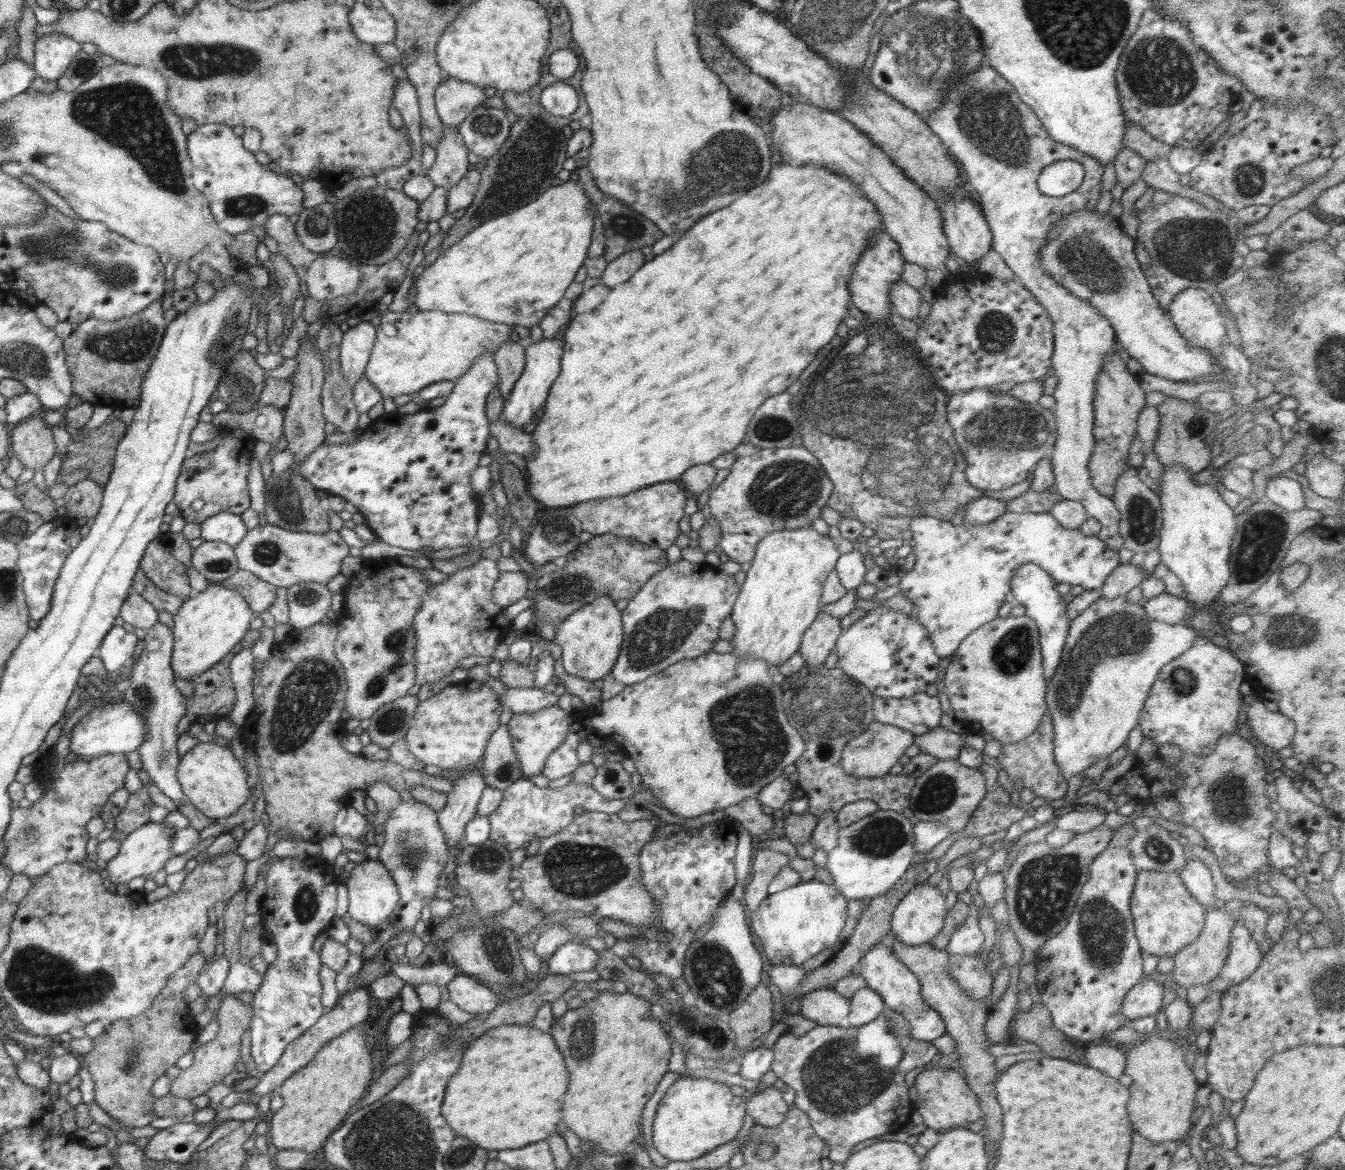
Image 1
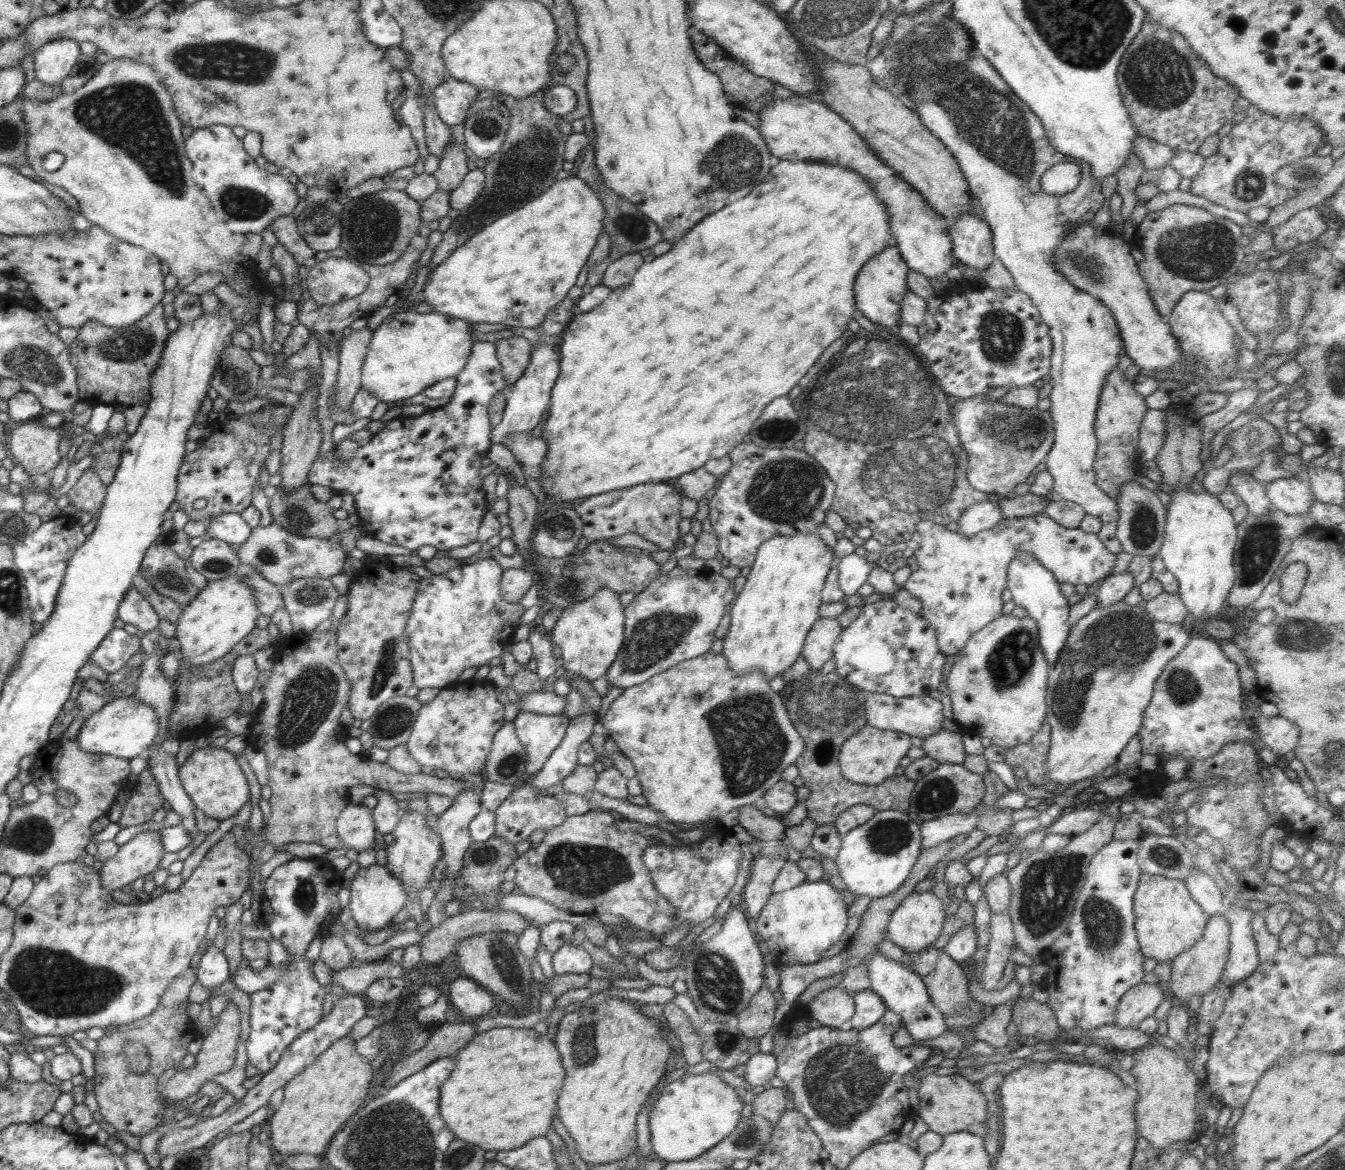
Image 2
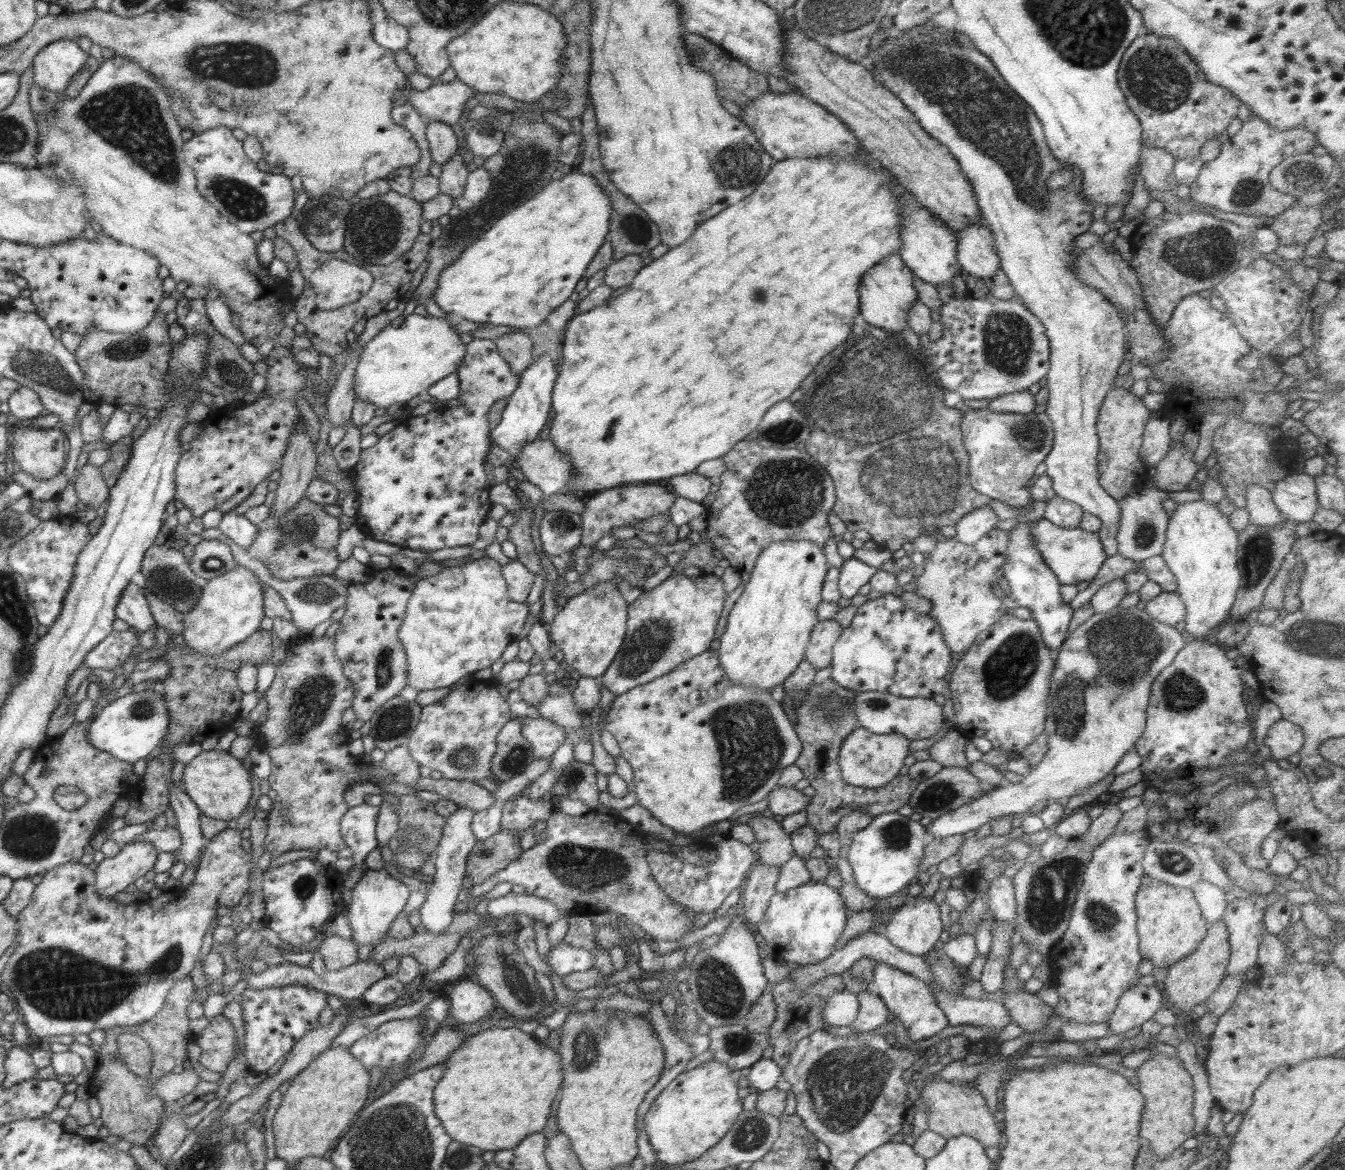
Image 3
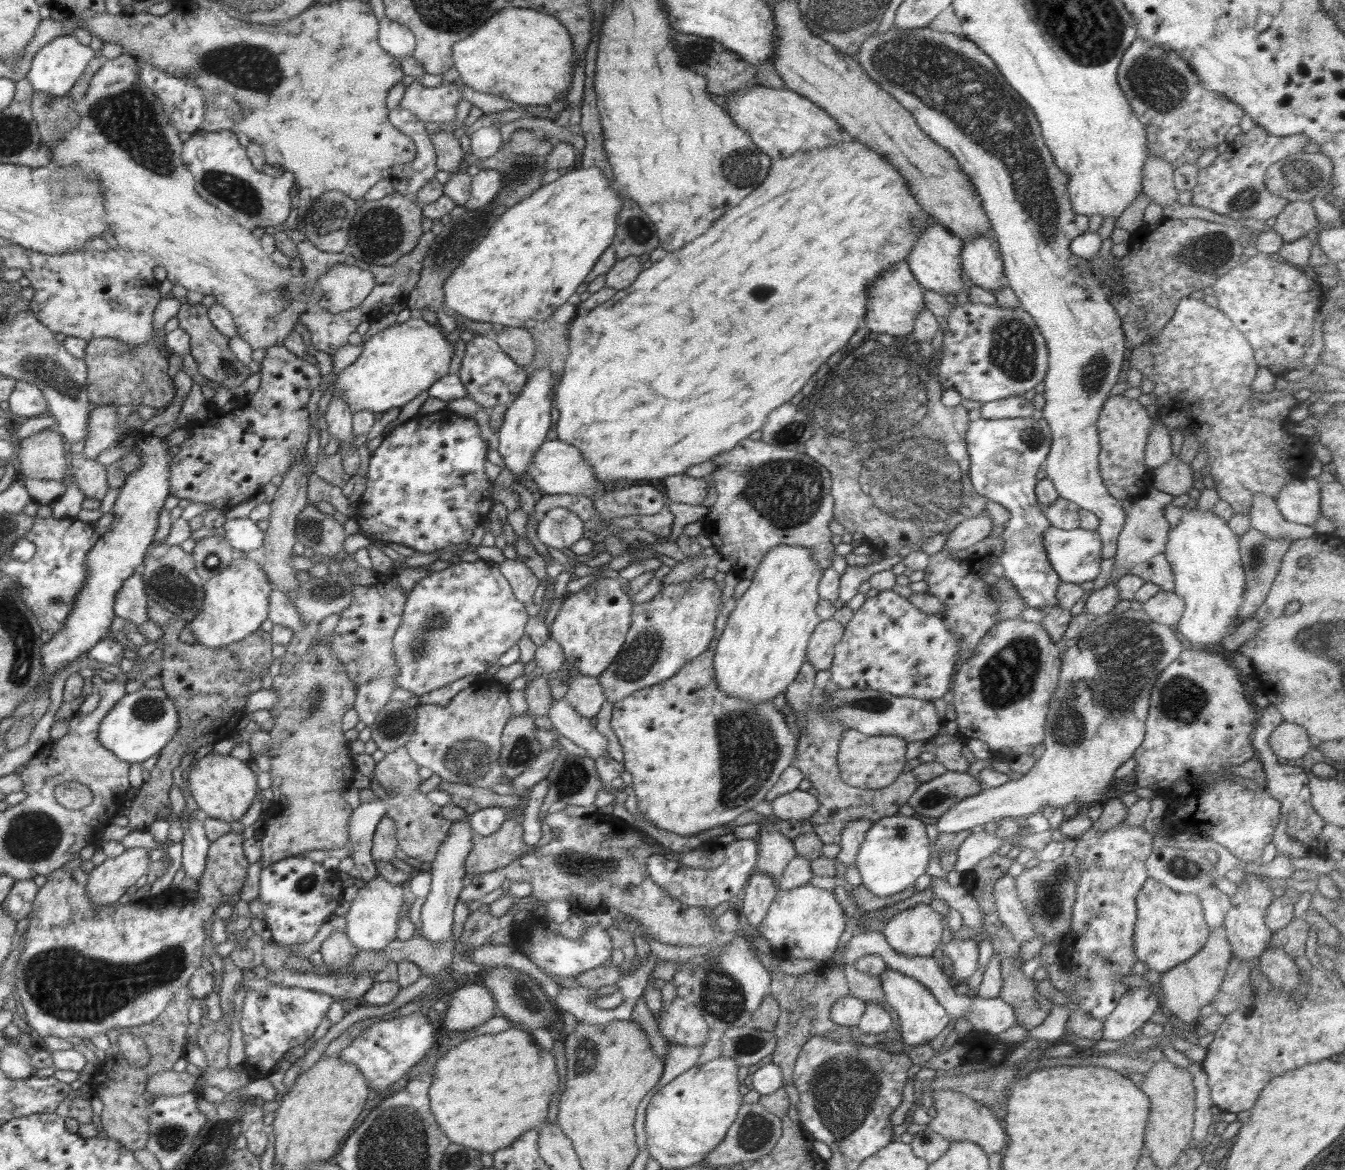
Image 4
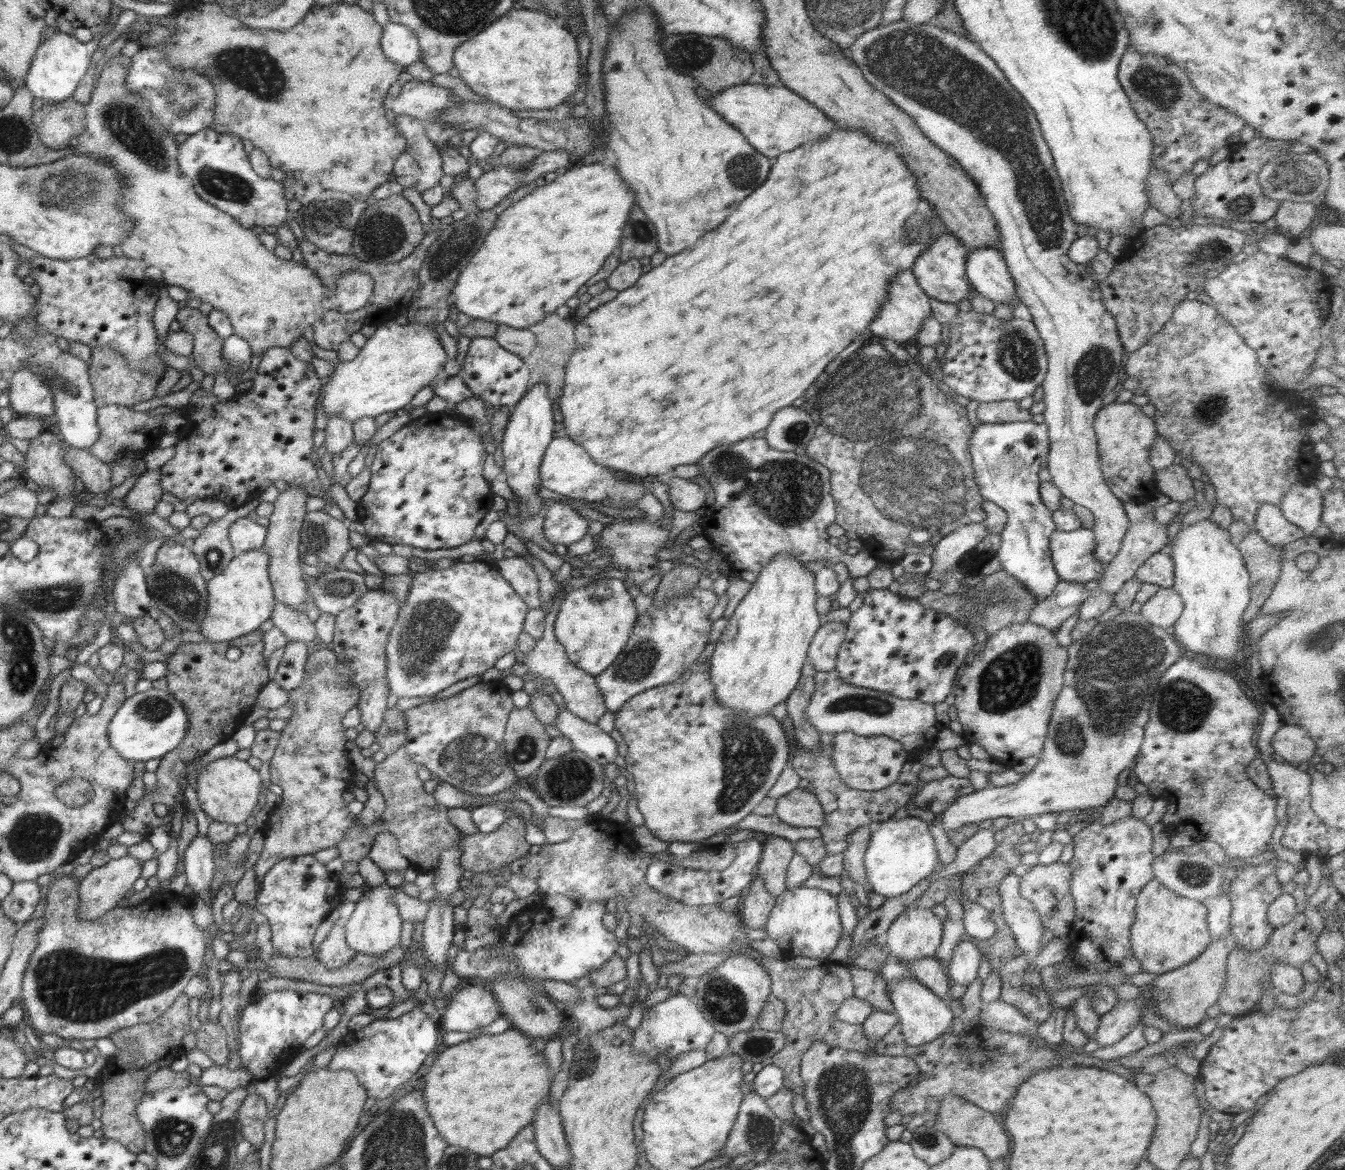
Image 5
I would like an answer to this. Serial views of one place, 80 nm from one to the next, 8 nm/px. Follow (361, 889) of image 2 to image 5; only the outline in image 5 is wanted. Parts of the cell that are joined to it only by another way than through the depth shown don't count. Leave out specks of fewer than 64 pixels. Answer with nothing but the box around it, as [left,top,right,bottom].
[343,886,402,958]

